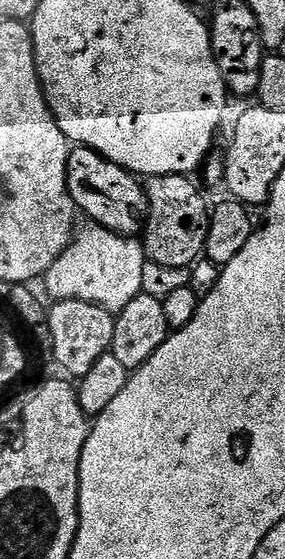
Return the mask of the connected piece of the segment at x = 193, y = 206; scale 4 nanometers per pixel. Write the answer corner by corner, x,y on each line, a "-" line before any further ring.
153,175
147,180
148,226
143,236
145,256
160,267
188,267
196,258
201,258
204,249
204,237
210,218
209,204
204,204
198,188
187,175

